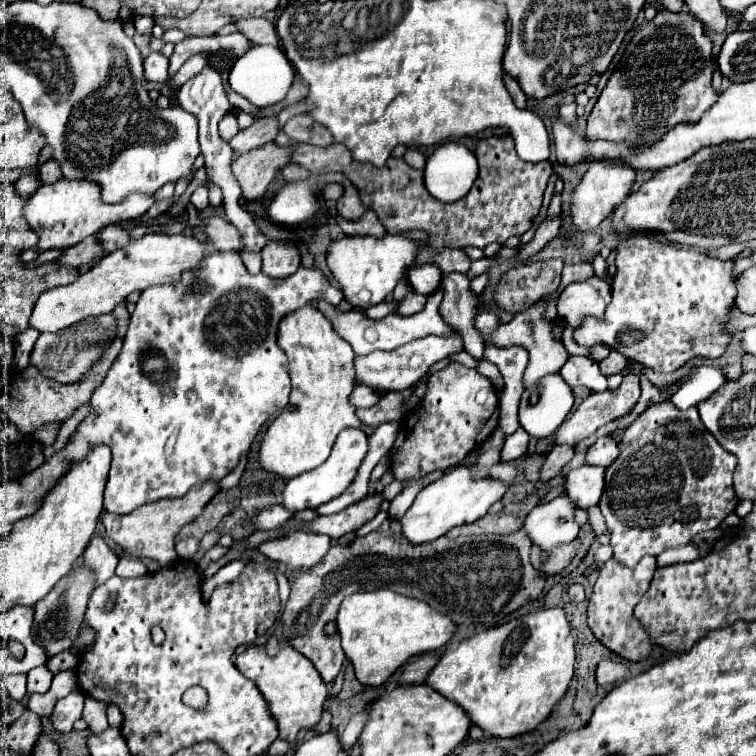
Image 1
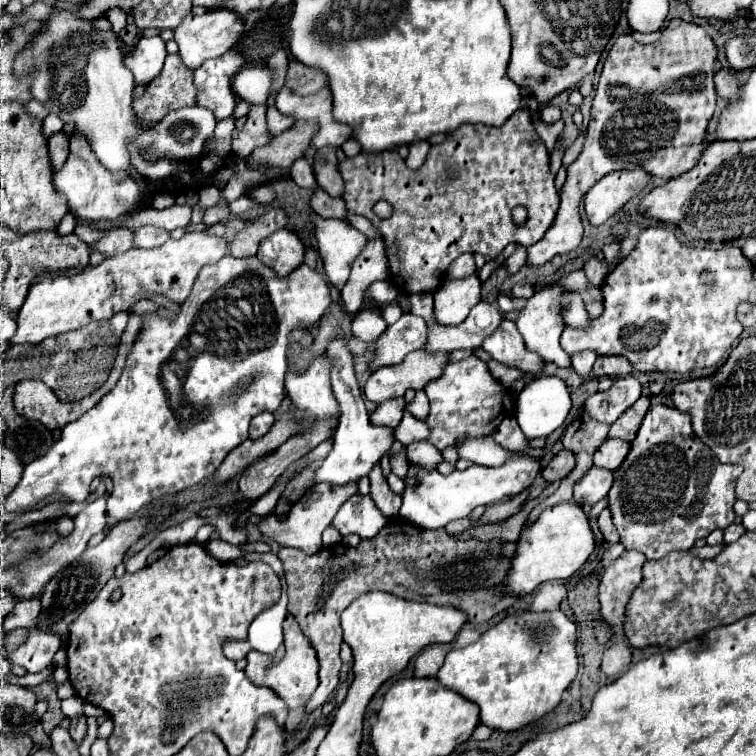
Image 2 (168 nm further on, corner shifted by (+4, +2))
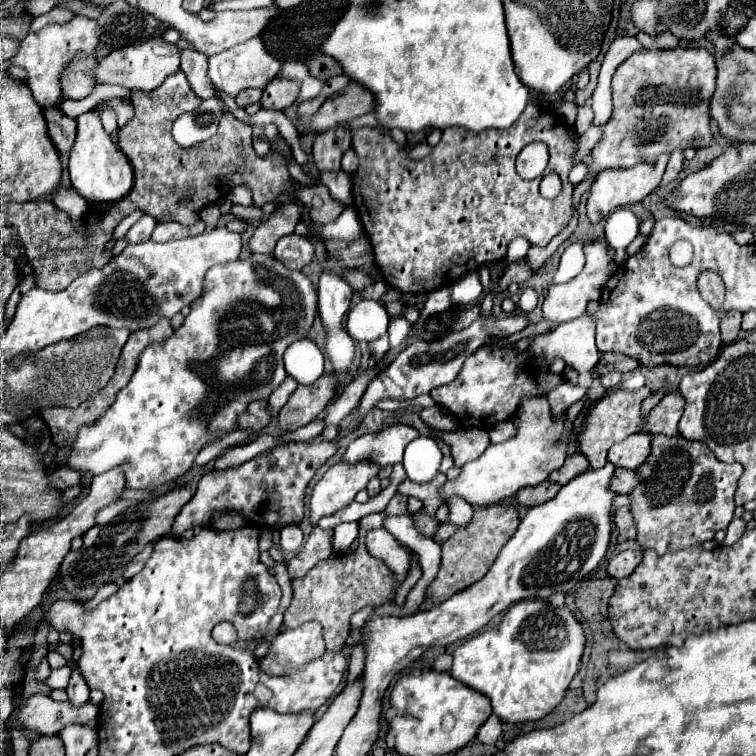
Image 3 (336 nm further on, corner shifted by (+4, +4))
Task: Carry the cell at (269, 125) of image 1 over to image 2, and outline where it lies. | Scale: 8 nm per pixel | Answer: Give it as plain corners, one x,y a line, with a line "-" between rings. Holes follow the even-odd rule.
268,106
268,132
272,136
278,136
280,132
288,130
294,124
292,116
284,116
278,112
276,106

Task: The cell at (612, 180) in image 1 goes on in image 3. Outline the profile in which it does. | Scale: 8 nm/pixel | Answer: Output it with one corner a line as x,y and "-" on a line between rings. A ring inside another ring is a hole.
660,156
654,164
646,164
640,162
634,168
620,168
620,170
604,170
600,172
600,176
592,182
590,186
590,196
588,196
588,204
586,204
586,212
592,224
598,224
600,220
604,220
612,210
640,202
644,196
648,196
660,182
666,170
670,156

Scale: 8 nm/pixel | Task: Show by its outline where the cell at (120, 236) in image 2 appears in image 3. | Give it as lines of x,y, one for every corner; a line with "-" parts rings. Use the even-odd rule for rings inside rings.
144,216
142,220
138,220
138,222
128,230
128,234
126,234
128,244
146,242
146,240
150,238
150,234
152,234
154,226
156,226
156,218
152,218
152,216

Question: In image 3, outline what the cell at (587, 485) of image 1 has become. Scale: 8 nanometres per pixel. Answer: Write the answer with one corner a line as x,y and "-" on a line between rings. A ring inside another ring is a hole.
618,468
616,474
612,476
608,488
612,488
612,492
616,492
616,494
628,494
636,484
638,484
638,478
636,478
634,470

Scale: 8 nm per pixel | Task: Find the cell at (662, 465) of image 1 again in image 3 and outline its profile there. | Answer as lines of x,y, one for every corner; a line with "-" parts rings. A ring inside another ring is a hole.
652,434
652,452
648,460
636,470
640,476
640,484
628,494
630,496
630,512
636,526
636,544
640,550
656,550
658,554
684,550
690,546
700,546
706,540
712,540
718,530
726,530
734,516
734,492
736,484
742,476
740,464
724,464
712,456
704,442
686,440
684,436
664,436

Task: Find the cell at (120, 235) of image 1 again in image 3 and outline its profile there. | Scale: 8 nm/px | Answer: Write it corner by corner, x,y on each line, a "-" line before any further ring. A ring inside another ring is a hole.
200,220
198,224
194,224
192,228
186,228
178,222
158,222
154,232
152,232
152,240
154,242
166,242
172,238
186,238
186,236
196,236
202,234
206,228
206,224

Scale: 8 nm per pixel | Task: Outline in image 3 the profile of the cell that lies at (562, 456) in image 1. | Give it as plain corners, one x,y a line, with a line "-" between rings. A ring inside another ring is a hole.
576,452
576,454
570,454
570,456
566,458
566,462
562,464
562,468
554,470
548,478
550,478
552,482
566,484
566,482
570,482
574,476
582,474
586,468
588,468
588,458
586,458
584,454
580,454
580,452

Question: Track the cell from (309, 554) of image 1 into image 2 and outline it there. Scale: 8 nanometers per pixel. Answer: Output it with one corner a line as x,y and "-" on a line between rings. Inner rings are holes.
358,480
348,482
344,486
332,486
328,482
318,482
316,486
310,486
308,492
302,496
300,502
296,502
290,510
290,514
286,518
278,518
274,514
268,514
264,518
260,518
258,528
264,536
276,540
282,546
292,546
292,548
300,548
306,554
316,554
322,548
322,532
324,528
334,520
336,512
340,510
340,506
358,492

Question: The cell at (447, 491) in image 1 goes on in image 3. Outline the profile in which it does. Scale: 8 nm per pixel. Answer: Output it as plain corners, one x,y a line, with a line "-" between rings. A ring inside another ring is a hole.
524,396
514,414
514,422
518,424
514,438
500,444
490,444
478,460
462,466
462,472
456,480
448,480
440,488
444,504
448,504
452,496
458,496
472,506
492,506
506,498
512,498
524,486
538,486
548,478
552,470
558,470
564,464
572,426
566,432
564,416
558,422
552,420
546,396

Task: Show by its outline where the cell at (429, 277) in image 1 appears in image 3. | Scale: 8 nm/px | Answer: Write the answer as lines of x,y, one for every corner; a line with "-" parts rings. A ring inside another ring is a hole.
534,104
520,114
520,120
508,130
488,130
488,132
468,132
468,128
446,128
442,140
432,148
432,152
422,160
410,160
406,150
398,146
388,130
366,128
366,140
358,142
356,156
360,160
358,170
352,174
354,206
364,226
364,232
372,244
376,264
390,288
404,294
432,292
442,286
454,284
462,274
478,270
486,262
494,264
506,256
506,246
512,238
524,236
534,246
546,246
570,220
572,216
572,190
568,182
568,172
572,168
572,154
578,148
578,136
574,138
564,120
552,112
544,112
-
540,140
550,150
550,160
542,176
556,172
562,178
562,192
554,200
546,200
538,192
542,176
534,180
524,180
516,172
516,156
530,142

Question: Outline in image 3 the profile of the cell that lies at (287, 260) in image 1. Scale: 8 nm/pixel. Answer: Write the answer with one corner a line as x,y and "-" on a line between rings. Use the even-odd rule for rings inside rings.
290,234
290,236
284,236
276,242
276,248
272,254
286,268
302,270
306,264
310,264
310,260
314,256
314,248
308,238
298,236
298,234

